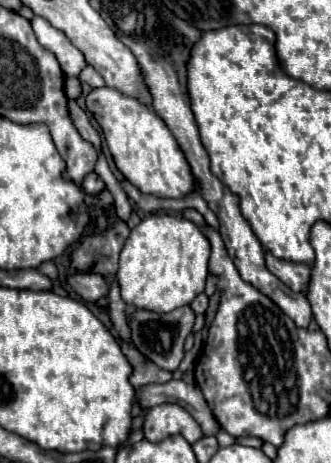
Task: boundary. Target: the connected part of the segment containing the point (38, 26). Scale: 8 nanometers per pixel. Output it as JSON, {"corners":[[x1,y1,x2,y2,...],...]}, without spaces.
{"corners":[[34,16,32,20,32,28,36,32,38,42,48,48,60,62,66,78,78,76,82,72,82,68,88,66,84,54,66,38,64,32,60,32,58,28,54,28,46,18,42,16]]}

